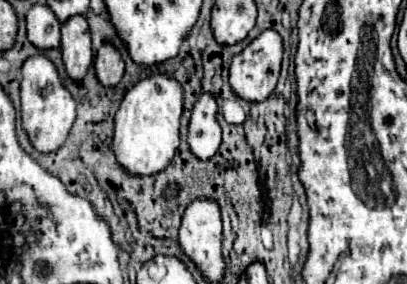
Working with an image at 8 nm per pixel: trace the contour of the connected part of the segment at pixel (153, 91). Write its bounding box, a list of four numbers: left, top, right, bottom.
[112,75,182,175]

